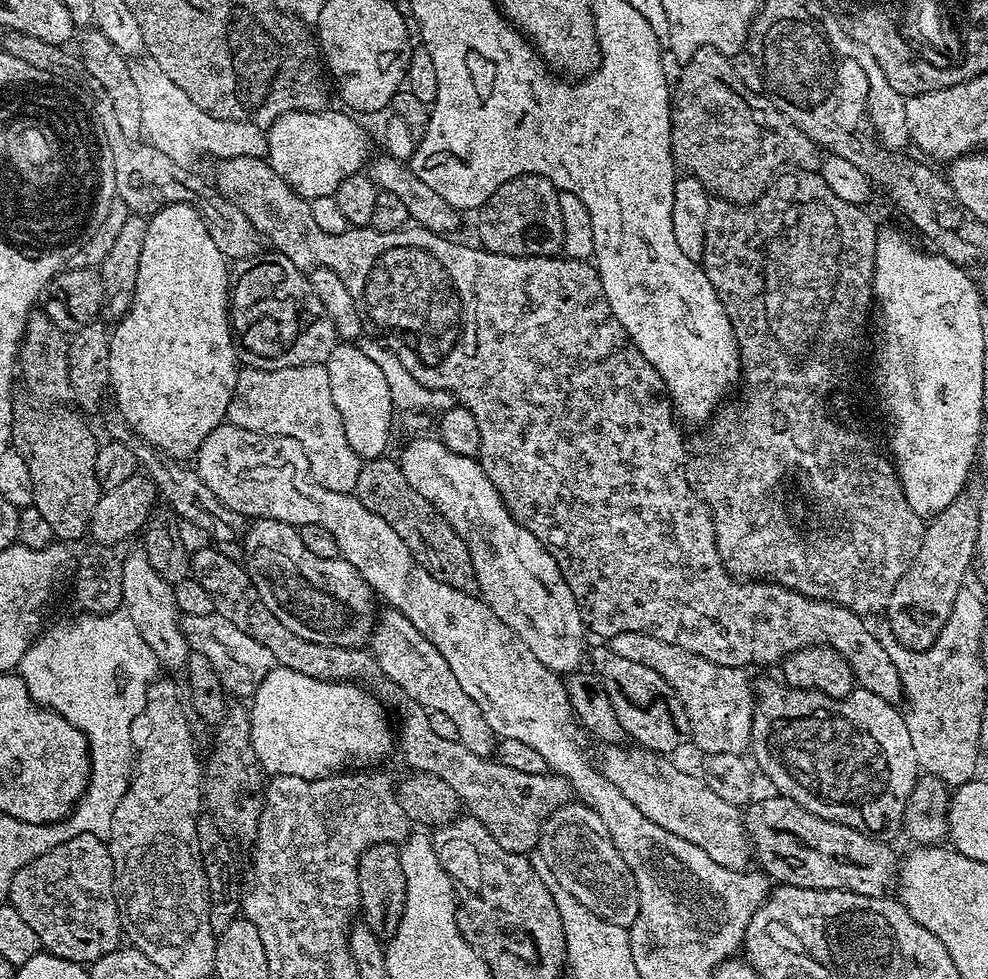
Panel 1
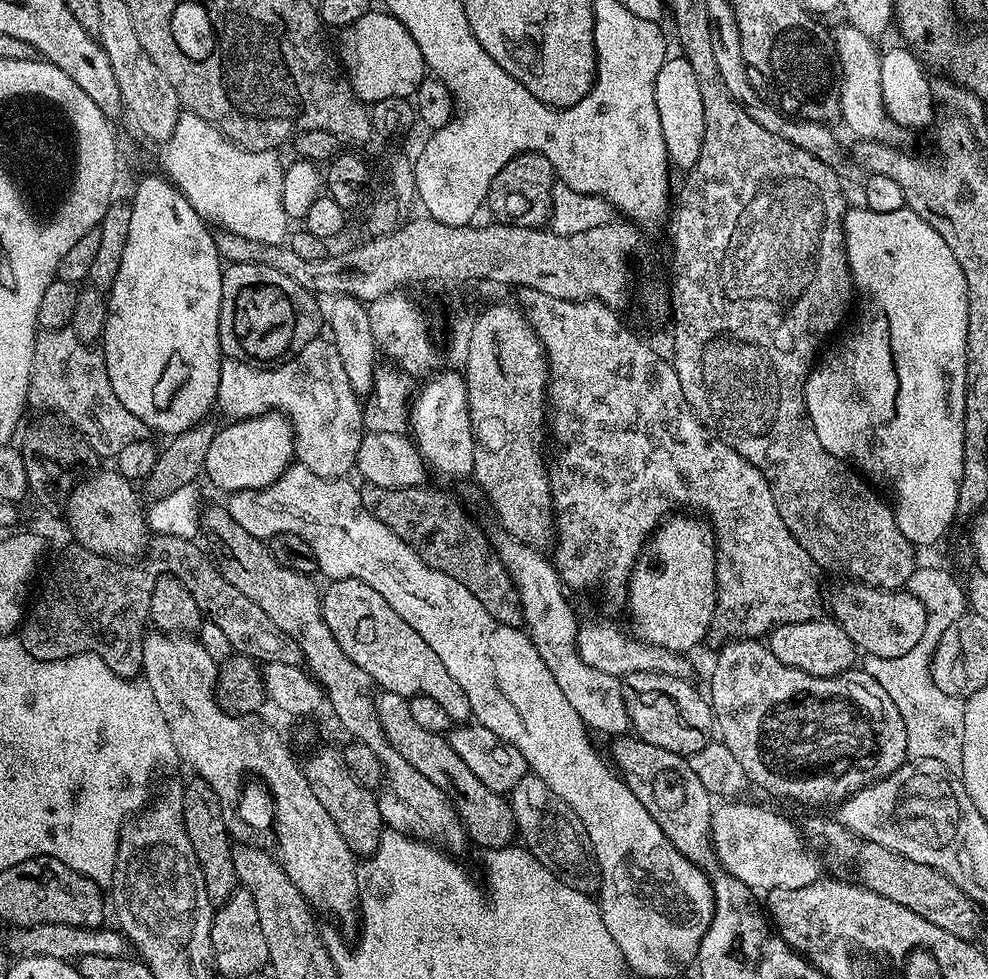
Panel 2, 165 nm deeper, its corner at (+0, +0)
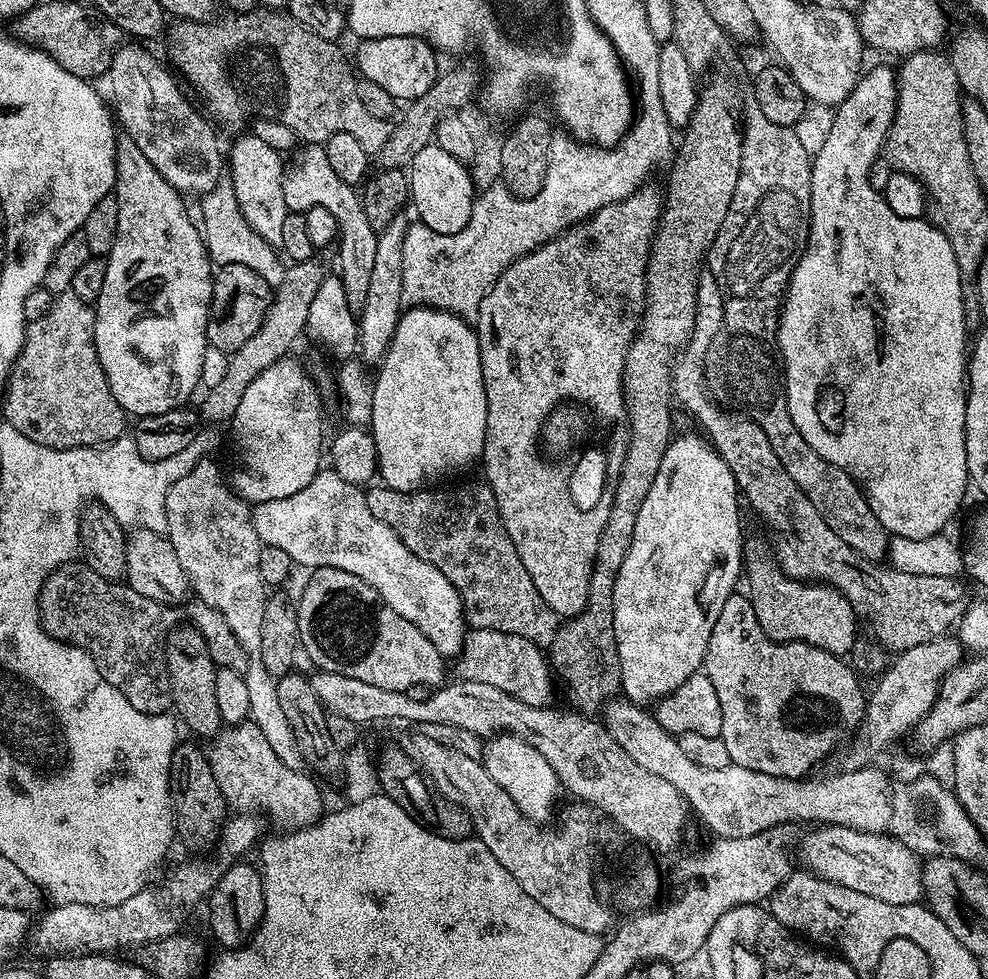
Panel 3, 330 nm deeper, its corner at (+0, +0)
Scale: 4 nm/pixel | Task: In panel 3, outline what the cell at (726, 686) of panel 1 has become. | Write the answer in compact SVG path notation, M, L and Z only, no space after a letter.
M471 629L465 635L464 644L455 657L455 675L461 680L486 682L486 686L498 686L506 694L539 708L551 705L554 673L550 660L542 653L541 645L530 642L518 634L506 634L498 630Z

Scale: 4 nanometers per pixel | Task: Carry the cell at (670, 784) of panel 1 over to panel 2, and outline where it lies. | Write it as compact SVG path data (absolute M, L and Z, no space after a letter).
M720 802L713 807L712 845L722 867L738 882L767 894L774 888L798 890L798 886L810 886L821 879L821 857L811 852L797 825L795 828L786 817L756 804L736 803L740 802Z

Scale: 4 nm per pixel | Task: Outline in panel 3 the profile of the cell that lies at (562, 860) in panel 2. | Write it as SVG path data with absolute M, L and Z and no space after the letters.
M497 734L487 741L482 748L482 763L490 778L514 798L514 806L526 814L535 824L547 825L548 820L557 811L556 799L562 796L560 779L558 774L554 774L554 766L534 750L528 742L522 742L517 736L507 734Z

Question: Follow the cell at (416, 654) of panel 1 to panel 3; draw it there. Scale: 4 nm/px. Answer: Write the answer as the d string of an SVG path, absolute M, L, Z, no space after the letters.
M317 568L309 576L312 577L309 578L304 593L298 596L296 605L298 630L300 631L299 647L302 649L303 655L305 652L316 663L315 667L319 671L346 674L346 678L359 678L361 682L370 682L370 686L382 686L382 690L398 690L399 692L407 692L410 686L421 684L435 690L445 683L444 664L446 664L446 660L438 650L434 650L434 644L430 642L430 638L426 638L426 634L422 634L422 630L418 630L418 626L414 626L414 622L406 622L406 618L402 618L402 614L398 614L393 608L386 606L384 599L366 582L362 582L362 578L358 578L354 574L346 574L346 570L334 570L333 568Z

